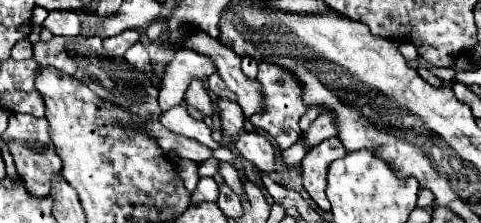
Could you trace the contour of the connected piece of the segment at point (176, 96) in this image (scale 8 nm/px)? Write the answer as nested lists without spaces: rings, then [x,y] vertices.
[[[178,51],[176,59],[164,69],[164,88],[160,88],[158,103],[161,111],[168,111],[184,101],[184,93],[192,79],[204,81],[214,73],[214,63],[202,59],[192,51]]]

